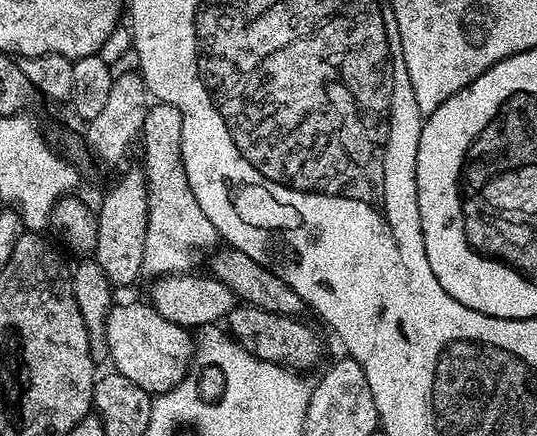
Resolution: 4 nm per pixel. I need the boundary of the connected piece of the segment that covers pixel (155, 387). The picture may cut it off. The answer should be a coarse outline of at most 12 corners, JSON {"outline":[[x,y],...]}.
{"outline":[[152,303],[107,314],[112,367],[144,392],[169,392],[195,336]]}

